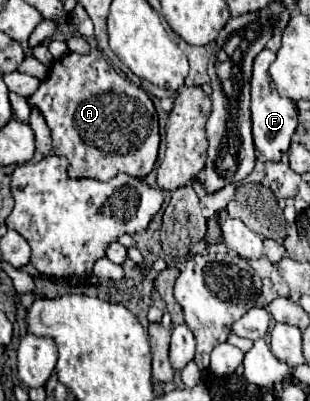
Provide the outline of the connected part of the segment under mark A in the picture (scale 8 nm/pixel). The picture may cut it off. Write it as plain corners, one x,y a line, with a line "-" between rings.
91,49
87,55
67,53
55,59
47,77
27,101
31,109
39,109
45,117
53,137
53,153
69,161
67,175
71,179
109,181
119,173
145,179
153,171
159,151
153,101
141,87
117,75
99,49

